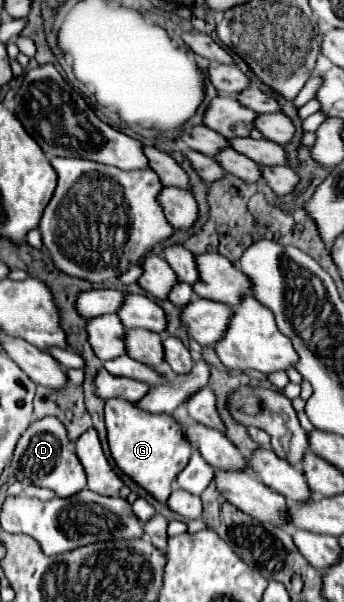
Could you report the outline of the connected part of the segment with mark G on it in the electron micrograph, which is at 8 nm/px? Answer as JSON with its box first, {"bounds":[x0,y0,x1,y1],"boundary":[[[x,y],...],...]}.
{"bounds":[106,398,192,502],"boundary":[[[110,398],[106,400],[106,428],[110,452],[118,468],[146,488],[156,500],[166,502],[172,494],[174,478],[184,470],[192,454],[182,426],[170,414],[152,414],[128,400]]]}

